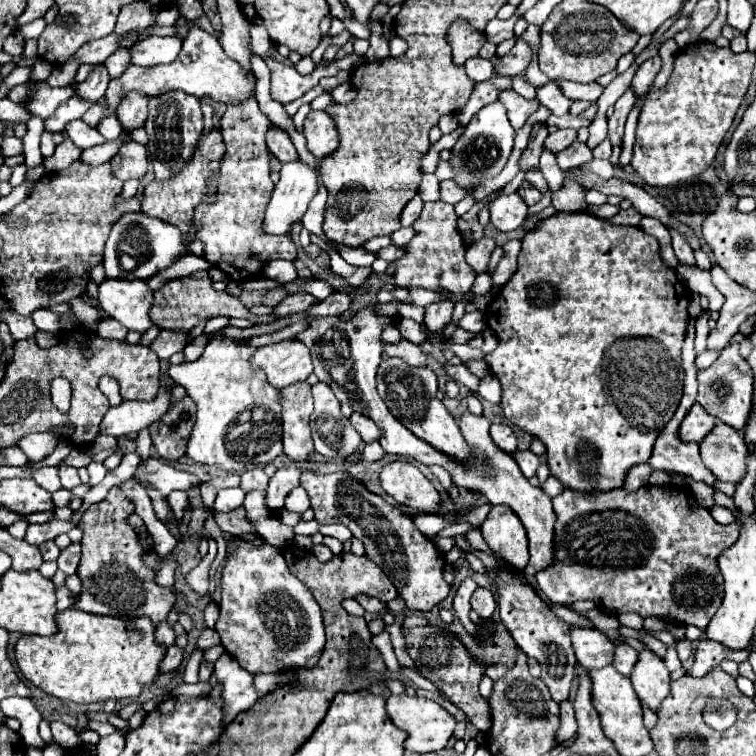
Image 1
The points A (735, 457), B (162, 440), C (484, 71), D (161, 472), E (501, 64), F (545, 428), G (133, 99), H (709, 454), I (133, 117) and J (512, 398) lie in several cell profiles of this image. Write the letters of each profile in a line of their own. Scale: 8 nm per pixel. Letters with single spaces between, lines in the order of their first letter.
A H
B
C
D
E
F J
G I

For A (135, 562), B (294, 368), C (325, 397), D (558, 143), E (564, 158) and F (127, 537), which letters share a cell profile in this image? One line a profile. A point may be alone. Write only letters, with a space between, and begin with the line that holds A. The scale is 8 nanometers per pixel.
A F
B
C
D
E

